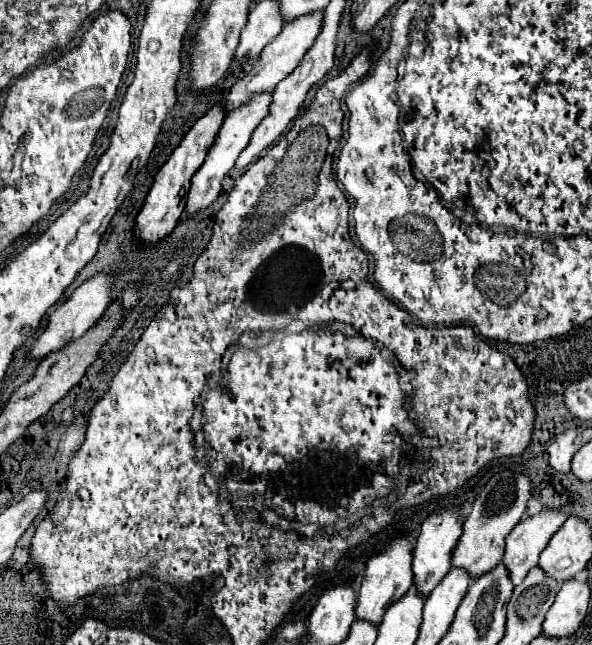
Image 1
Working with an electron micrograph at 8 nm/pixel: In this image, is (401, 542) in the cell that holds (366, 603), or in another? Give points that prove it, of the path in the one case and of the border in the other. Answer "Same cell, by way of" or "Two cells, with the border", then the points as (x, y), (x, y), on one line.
Same cell, by way of (389, 581)

